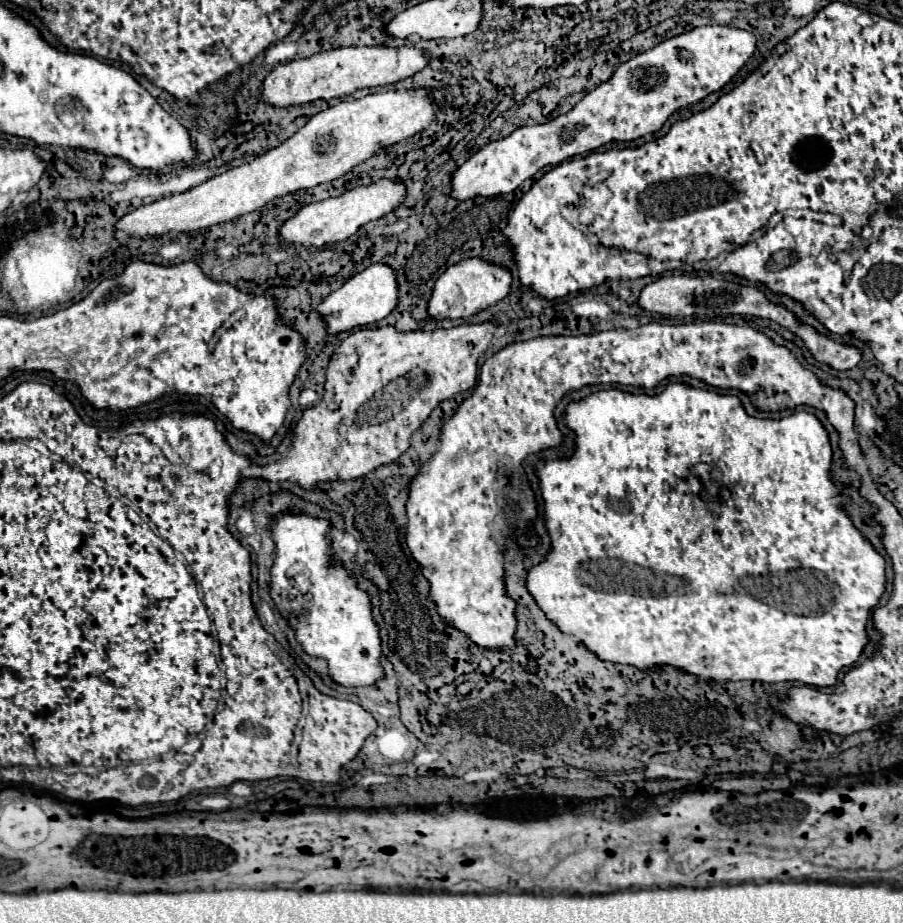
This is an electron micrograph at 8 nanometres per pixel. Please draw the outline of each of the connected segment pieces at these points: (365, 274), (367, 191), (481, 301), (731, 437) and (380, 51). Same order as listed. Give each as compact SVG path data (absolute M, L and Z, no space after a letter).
M375 263L375 265L367 267L365 271L353 275L349 281L345 281L343 287L339 287L331 295L327 295L317 305L317 313L321 315L327 333L335 335L335 333L351 331L355 327L363 327L363 325L385 319L397 307L397 295L399 295L399 291L397 291L397 281L395 281L393 269L389 265Z
M381 179L369 187L357 187L351 189L339 197L331 197L319 203L303 205L295 217L287 219L279 227L279 237L283 243L293 243L293 245L303 245L303 247L323 247L331 243L339 243L349 239L361 225L375 221L387 213L391 213L405 197L405 187L403 183Z
M463 259L461 263L447 267L447 271L435 281L427 313L431 319L467 319L501 301L509 293L509 287L511 273L507 269L481 259Z
M671 383L671 385L665 387L665 391L661 395L655 395L655 397L649 397L649 395L631 395L631 393L623 393L623 391L617 391L617 389L607 389L607 391L593 393L589 397L581 399L581 401L571 401L565 407L565 423L567 423L569 429L573 429L577 433L577 451L569 459L549 457L549 461L541 469L537 469L539 487L541 487L543 501L545 501L547 531L551 535L553 551L549 553L549 557L547 557L545 563L533 567L529 571L529 575L527 575L527 589L529 589L529 593L535 597L537 605L547 613L547 617L551 617L551 621L555 621L559 625L559 629L563 629L563 633L571 633L575 637L579 637L587 645L587 649L595 651L597 657L603 659L603 661L635 665L639 669L657 667L657 665L663 665L663 663L677 665L677 667L685 669L687 673L697 675L701 681L711 681L711 679L719 679L719 681L751 679L751 681L765 681L765 683L799 681L799 683L811 685L811 687L831 687L837 681L839 669L849 667L849 665L853 665L859 659L863 647L867 645L865 625L867 625L869 613L877 605L879 597L885 591L885 561L883 561L883 557L877 551L873 551L873 547L863 539L863 535L853 527L851 519L841 509L841 499L843 499L841 487L835 485L831 481L831 477L829 477L829 467L831 467L831 445L829 445L829 437L827 437L827 431L823 429L821 421L813 413L799 411L799 413L793 413L791 417L785 417L785 419L757 419L757 417L749 417L745 413L741 401L735 395L717 395L717 393L711 393L711 391L705 391L705 389L693 389L693 387L685 385L685 383Z
M339 47L325 53L317 53L307 59L295 59L285 65L277 65L269 77L265 79L263 97L267 103L277 107L289 105L303 105L317 99L333 99L345 97L355 93L357 89L365 87L379 87L379 85L393 85L401 79L407 79L429 65L429 55L425 49L417 47Z

